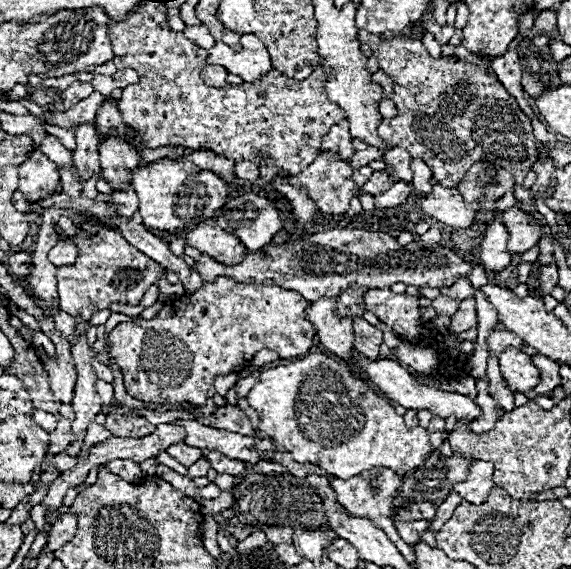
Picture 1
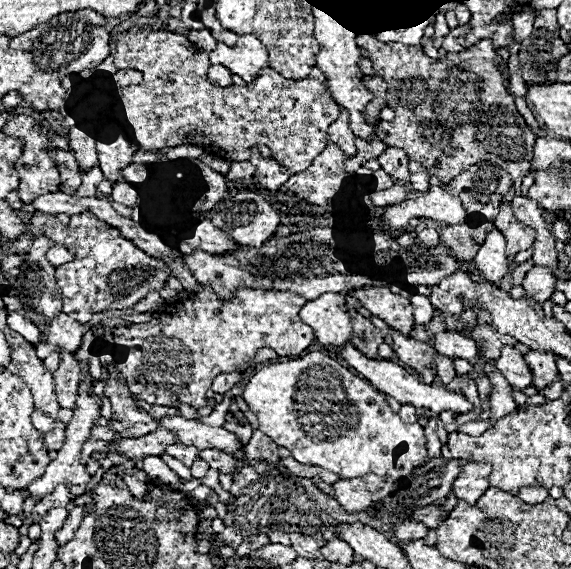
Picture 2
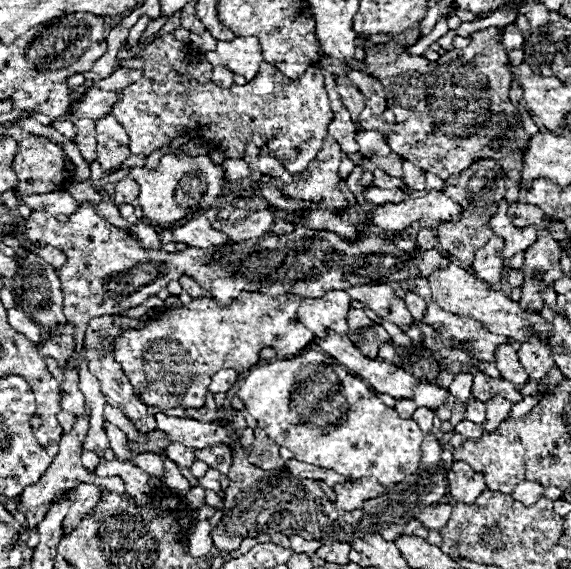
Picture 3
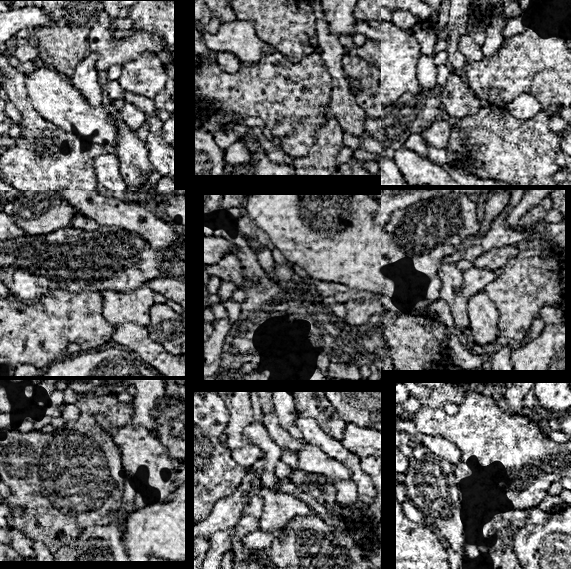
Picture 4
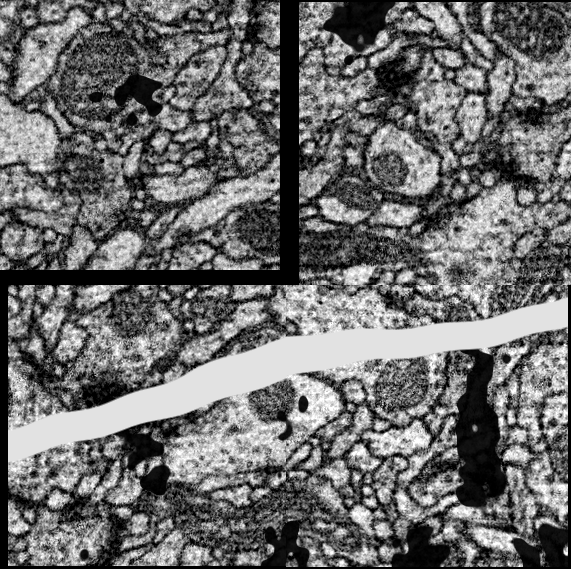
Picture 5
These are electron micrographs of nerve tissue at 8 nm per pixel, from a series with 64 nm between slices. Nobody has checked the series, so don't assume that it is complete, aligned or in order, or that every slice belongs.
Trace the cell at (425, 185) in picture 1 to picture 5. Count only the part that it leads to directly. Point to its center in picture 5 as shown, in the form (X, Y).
(159, 140)

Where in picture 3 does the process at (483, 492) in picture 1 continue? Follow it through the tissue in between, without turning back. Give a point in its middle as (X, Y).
(466, 484)

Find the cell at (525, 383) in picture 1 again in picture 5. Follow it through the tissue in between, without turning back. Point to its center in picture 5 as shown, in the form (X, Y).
(71, 340)

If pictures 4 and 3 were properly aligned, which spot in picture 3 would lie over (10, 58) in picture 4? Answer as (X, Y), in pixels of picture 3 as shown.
(408, 247)

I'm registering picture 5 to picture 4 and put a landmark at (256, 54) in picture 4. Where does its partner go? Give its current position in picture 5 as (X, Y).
(328, 60)

